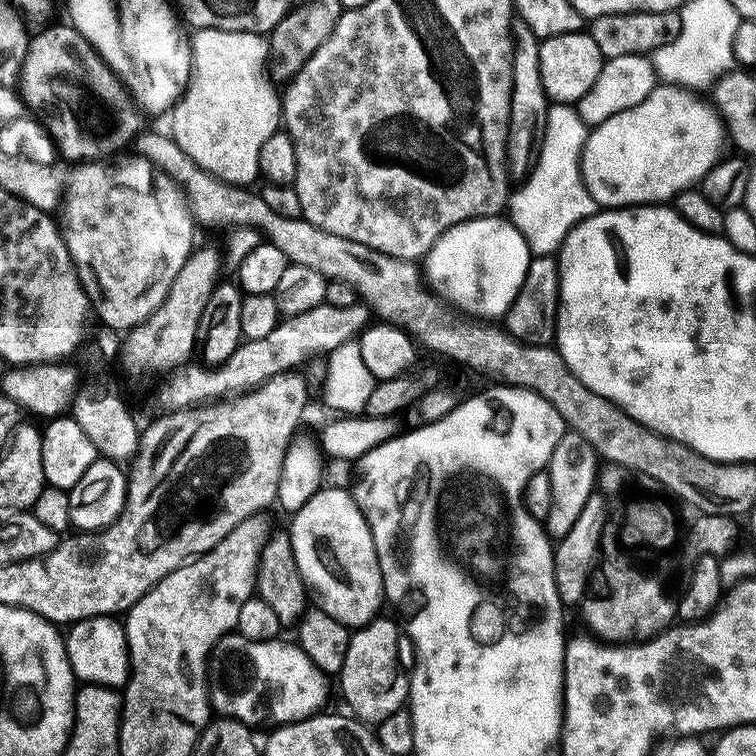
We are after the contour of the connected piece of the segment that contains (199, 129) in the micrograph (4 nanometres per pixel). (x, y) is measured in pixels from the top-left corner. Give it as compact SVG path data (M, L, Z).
M202 28L191 35L190 71L186 87L170 112L170 135L191 160L211 176L217 176L227 184L251 185L251 180L260 176L260 155L266 138L277 132L282 124L282 100L266 71L270 60L269 41L258 32L213 28Z

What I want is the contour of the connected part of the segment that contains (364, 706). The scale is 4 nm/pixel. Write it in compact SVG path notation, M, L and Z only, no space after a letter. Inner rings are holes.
M377 618L372 620L369 624L364 624L360 628L355 629L349 635L348 638L348 649L346 650L346 662L342 666L342 670L338 673L338 680L340 680L340 692L342 695L342 700L346 703L349 703L350 706L353 707L353 712L355 715L355 719L369 725L375 726L377 724L381 724L386 718L390 718L390 714L394 714L399 710L399 708L405 707L406 701L409 699L410 696L410 676L409 673L406 671L404 672L404 668L400 665L400 636L402 640L402 632L396 629L396 624L392 620L383 620L383 618Z

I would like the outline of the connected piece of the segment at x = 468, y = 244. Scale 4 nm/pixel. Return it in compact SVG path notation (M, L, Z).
M483 216L456 224L442 233L428 251L426 272L437 280L441 289L448 284L516 284L521 287L529 259L528 244L511 219Z

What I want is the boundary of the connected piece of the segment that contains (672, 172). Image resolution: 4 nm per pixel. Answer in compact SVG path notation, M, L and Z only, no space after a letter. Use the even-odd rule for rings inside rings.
M661 83L645 100L638 102L638 106L630 106L630 110L622 110L622 114L614 114L614 118L595 125L589 131L588 140L584 144L580 170L584 173L584 182L588 185L590 194L595 198L597 205L608 210L619 210L629 206L656 206L661 202L675 201L679 192L685 192L686 189L699 185L703 181L706 173L722 159L723 152L720 151L724 148L724 140L726 144L726 129L716 110L709 103L703 104L696 96L699 95L695 91L674 84Z

